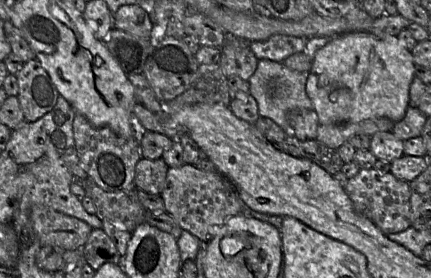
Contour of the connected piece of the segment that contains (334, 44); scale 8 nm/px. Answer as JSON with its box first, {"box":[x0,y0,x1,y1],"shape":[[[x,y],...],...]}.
{"box":[306,32,415,125],"shape":[[[368,32],[334,36],[313,60],[306,82],[306,93],[320,125],[356,123],[386,117],[401,121],[409,107],[409,89],[415,63],[412,54],[397,36],[378,37]]]}

